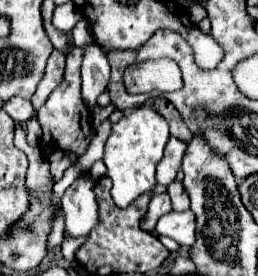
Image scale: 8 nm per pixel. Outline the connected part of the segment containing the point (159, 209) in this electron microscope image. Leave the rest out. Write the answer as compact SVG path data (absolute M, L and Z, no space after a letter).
M163 192L163 194L153 194L151 200L149 200L149 208L147 208L147 212L145 212L143 220L141 220L141 228L147 230L147 232L151 232L151 230L155 228L157 220L159 220L163 214L167 214L167 212L171 212L169 196L167 196L165 192Z

